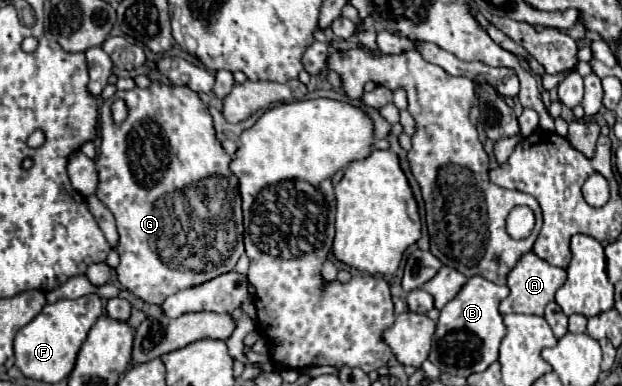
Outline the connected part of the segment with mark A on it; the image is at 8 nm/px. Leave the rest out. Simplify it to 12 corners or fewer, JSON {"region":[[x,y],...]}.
{"region":[[535,253],[507,277],[505,313],[543,315],[567,271]]}

